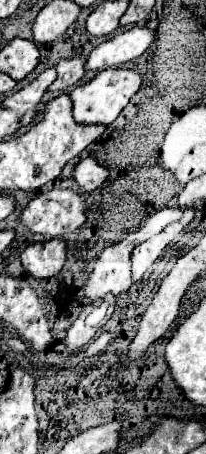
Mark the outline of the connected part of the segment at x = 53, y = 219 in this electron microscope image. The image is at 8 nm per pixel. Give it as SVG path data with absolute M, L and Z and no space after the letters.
M52 189L34 197L18 215L18 221L32 233L48 239L76 231L86 221L86 203L72 189Z

